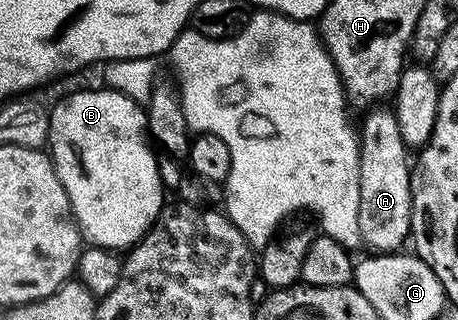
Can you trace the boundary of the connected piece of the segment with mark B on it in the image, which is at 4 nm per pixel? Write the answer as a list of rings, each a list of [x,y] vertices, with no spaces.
[[[112,89],[77,91],[61,99],[48,112],[48,154],[53,168],[63,185],[77,220],[78,228],[94,247],[110,249],[132,248],[157,220],[157,214],[166,206],[166,188],[161,185],[159,169],[155,165],[152,146],[147,142],[147,120],[142,104]]]

